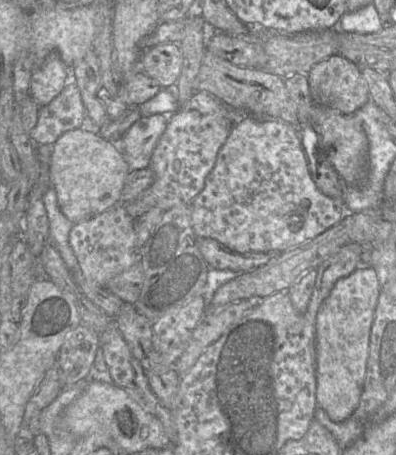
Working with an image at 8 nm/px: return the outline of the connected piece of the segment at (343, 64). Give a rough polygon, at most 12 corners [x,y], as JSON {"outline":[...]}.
{"outline":[[330,56],[306,74],[313,100],[344,114],[369,101],[361,67]]}

